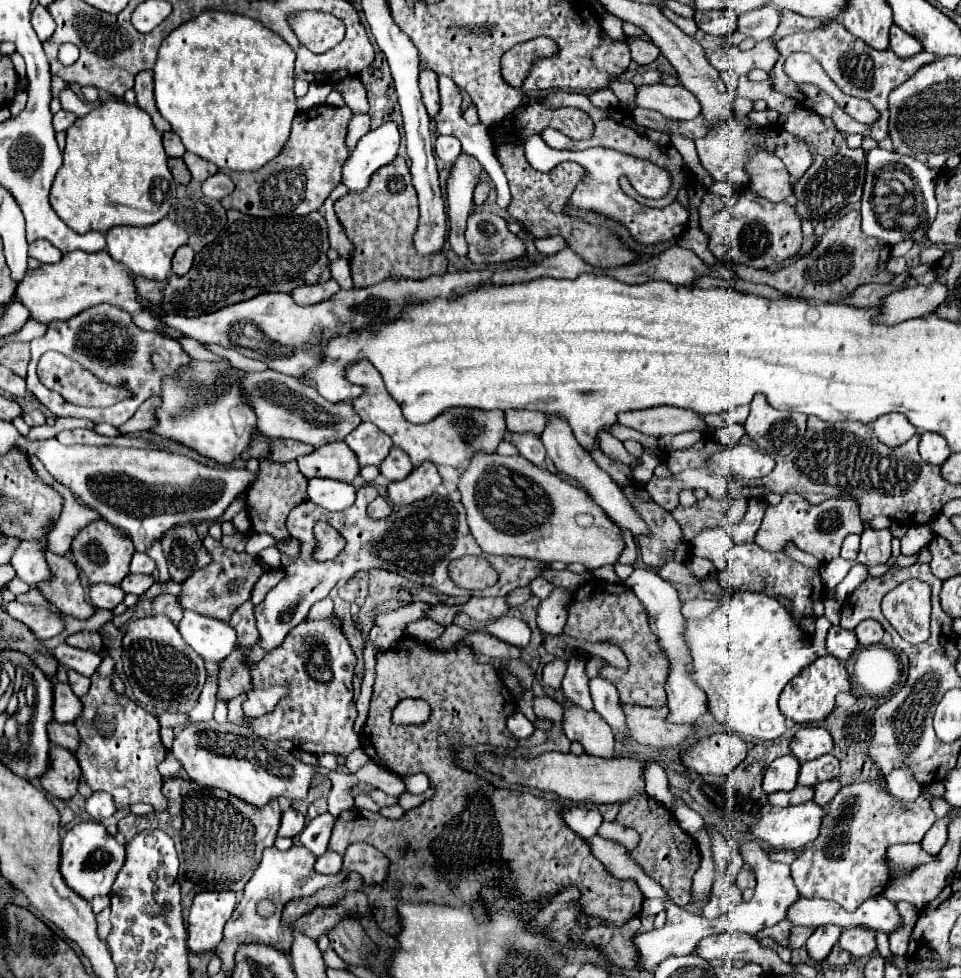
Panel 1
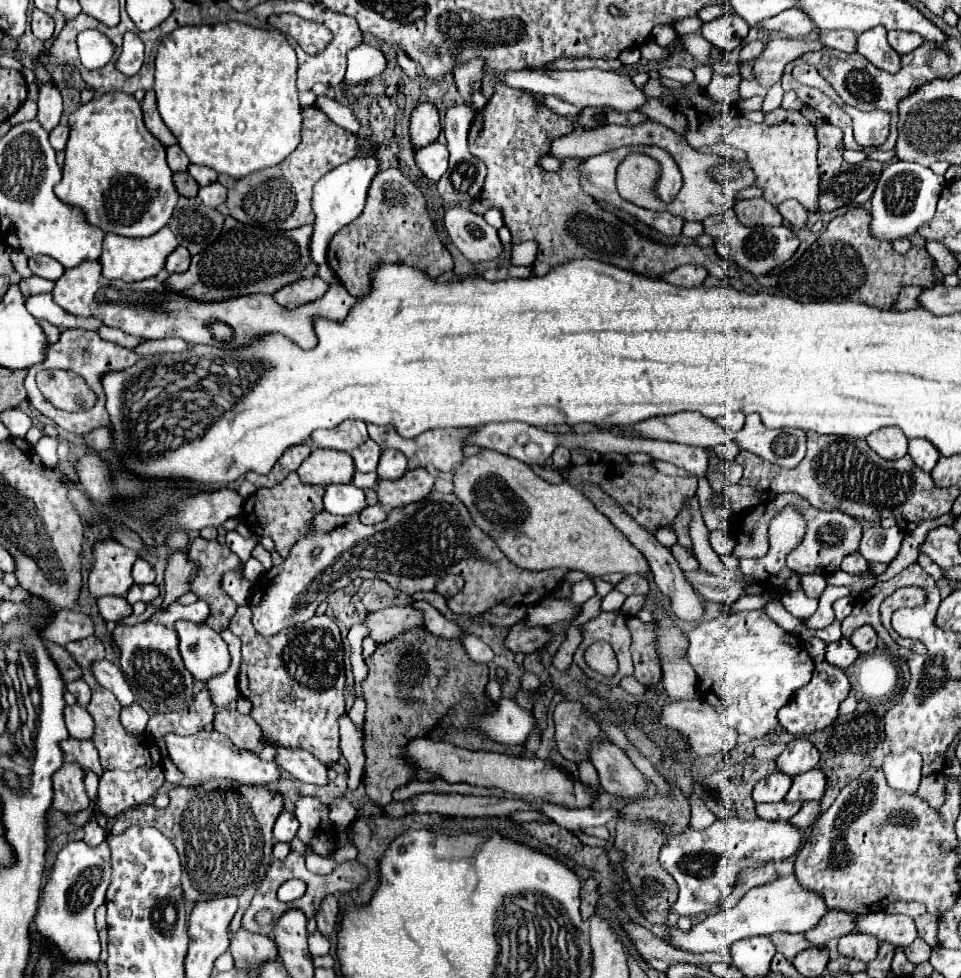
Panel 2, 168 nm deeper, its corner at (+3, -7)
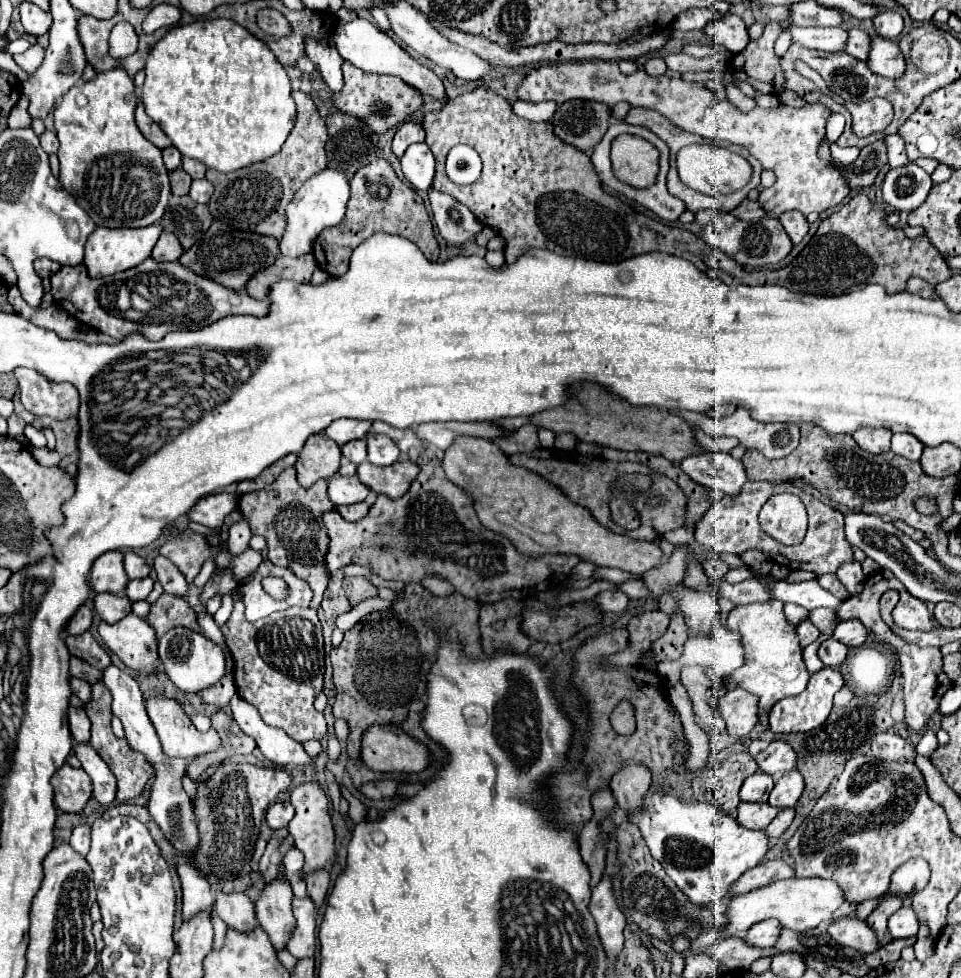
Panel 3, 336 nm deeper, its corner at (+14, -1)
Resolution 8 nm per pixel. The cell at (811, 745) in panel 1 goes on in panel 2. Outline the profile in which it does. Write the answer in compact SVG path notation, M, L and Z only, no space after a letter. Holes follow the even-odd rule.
M794 739L780 753L780 757L776 759L776 765L786 775L796 777L798 773L804 773L816 767L818 761L820 761L820 753L808 739Z

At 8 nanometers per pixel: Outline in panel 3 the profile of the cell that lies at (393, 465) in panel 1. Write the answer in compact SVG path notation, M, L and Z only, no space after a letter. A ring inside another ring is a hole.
M373 435L365 437L367 441L367 461L373 465L391 465L399 459L399 447L387 435Z

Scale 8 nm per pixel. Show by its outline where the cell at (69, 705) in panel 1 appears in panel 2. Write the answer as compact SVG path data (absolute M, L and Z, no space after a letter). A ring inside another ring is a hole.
M66 705L64 707L64 721L66 721L66 729L70 733L70 737L74 739L90 739L92 737L92 729L94 729L94 721L90 717L90 713L76 705Z

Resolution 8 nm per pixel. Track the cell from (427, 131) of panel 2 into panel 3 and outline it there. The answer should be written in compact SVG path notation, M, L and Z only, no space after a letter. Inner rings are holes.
M413 121L403 123L403 125L397 129L397 133L395 133L393 153L401 159L403 153L405 153L405 149L407 149L409 145L421 143L421 141L425 141L425 129L423 129L419 123L413 123Z

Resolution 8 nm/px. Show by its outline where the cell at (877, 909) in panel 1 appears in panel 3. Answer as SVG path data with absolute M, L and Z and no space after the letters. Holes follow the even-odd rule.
M901 907L889 919L889 933L893 935L893 939L913 937L913 935L917 935L917 927L919 927L919 919L917 919L913 907Z

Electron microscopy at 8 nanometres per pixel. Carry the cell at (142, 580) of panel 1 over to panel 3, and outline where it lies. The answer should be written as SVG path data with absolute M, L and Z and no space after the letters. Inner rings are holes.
M145 577L145 579L133 579L129 585L127 585L127 597L131 601L139 601L139 599L147 599L147 595L151 593L153 589L153 579L151 577Z

